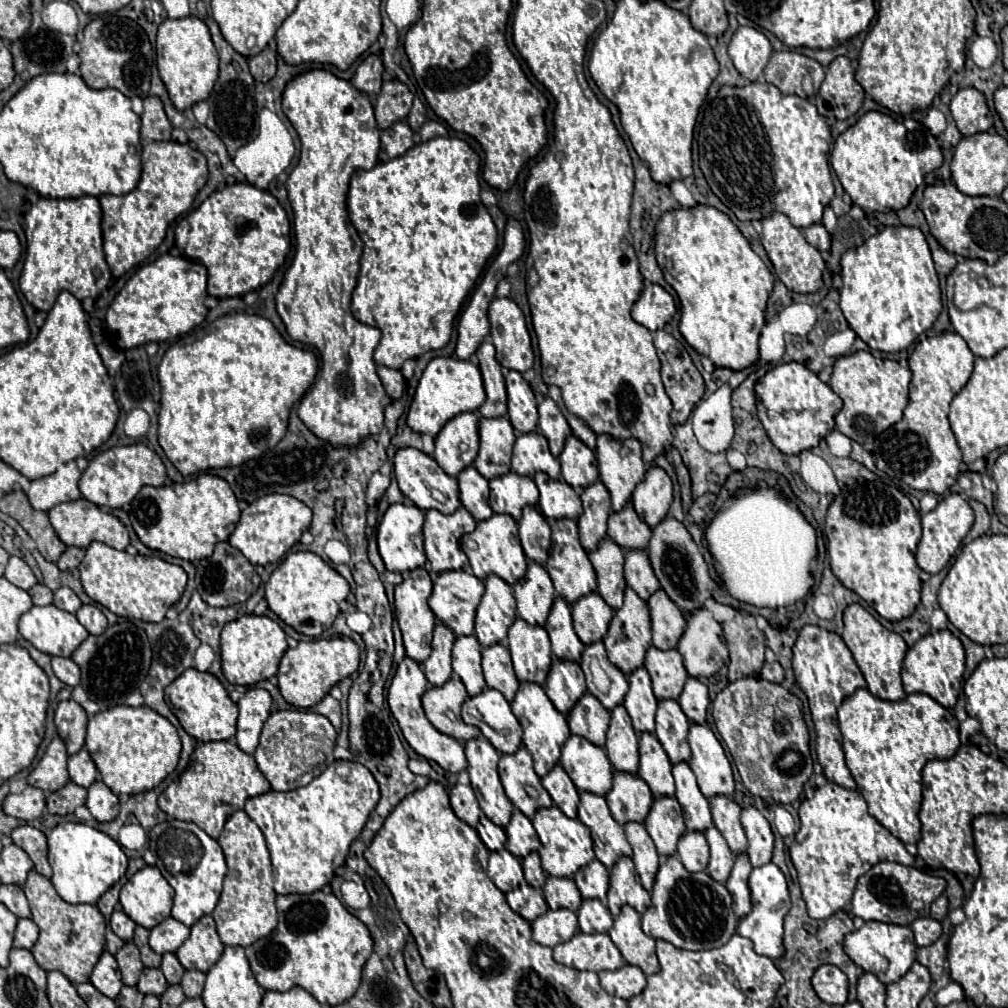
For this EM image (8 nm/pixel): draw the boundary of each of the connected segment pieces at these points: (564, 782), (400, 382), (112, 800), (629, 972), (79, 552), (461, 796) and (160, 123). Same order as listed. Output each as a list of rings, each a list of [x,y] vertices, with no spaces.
[[[555,765],[553,771],[549,771],[543,779],[541,779],[543,787],[547,789],[547,793],[551,795],[553,803],[571,819],[577,817],[577,805],[579,805],[579,793],[573,785],[573,781],[569,779],[569,775],[565,773],[565,769],[561,765]]]
[[[379,365],[379,367],[377,367],[377,375],[381,377],[387,395],[389,395],[391,399],[399,399],[401,393],[405,391],[405,377],[401,375],[401,371],[399,371],[399,369],[385,367],[385,365]]]
[[[95,781],[89,787],[87,807],[97,821],[113,821],[119,813],[119,799],[103,781]]]
[[[625,965],[617,971],[601,971],[599,979],[601,979],[601,987],[609,995],[615,995],[621,999],[631,999],[639,995],[647,985],[643,971],[635,965]]]
[[[67,547],[67,551],[59,557],[57,565],[63,569],[63,571],[71,571],[71,569],[77,569],[81,559],[85,555],[85,549],[79,549],[79,547]]]
[[[457,783],[451,791],[449,791],[449,797],[451,797],[451,807],[455,811],[455,815],[465,821],[467,825],[475,827],[479,823],[479,817],[483,814],[479,809],[479,803],[477,803],[477,797],[475,797],[475,791],[471,785],[463,785],[463,783]]]
[[[145,97],[143,99],[143,115],[141,115],[141,137],[143,139],[153,139],[153,141],[169,141],[171,139],[171,123],[165,115],[163,103],[157,97]]]

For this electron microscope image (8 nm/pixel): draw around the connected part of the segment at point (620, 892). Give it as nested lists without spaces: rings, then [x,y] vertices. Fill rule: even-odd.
[[[629,857],[617,861],[611,869],[611,885],[607,891],[607,907],[613,917],[619,915],[623,905],[631,905],[639,915],[649,909],[651,895],[641,887],[637,879],[637,871]]]

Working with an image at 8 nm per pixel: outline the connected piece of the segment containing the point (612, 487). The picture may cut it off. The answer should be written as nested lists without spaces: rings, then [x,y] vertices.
[[[599,435],[595,453],[601,481],[611,493],[613,511],[621,511],[647,473],[647,467],[641,461],[641,443],[637,439],[617,441],[609,439],[609,435]]]

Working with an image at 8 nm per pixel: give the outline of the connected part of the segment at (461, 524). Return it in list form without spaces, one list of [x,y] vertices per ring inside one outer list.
[[[459,507],[453,515],[443,515],[435,509],[425,513],[425,557],[437,575],[469,565],[467,555],[461,551],[461,537],[473,529],[475,519],[465,507]]]

